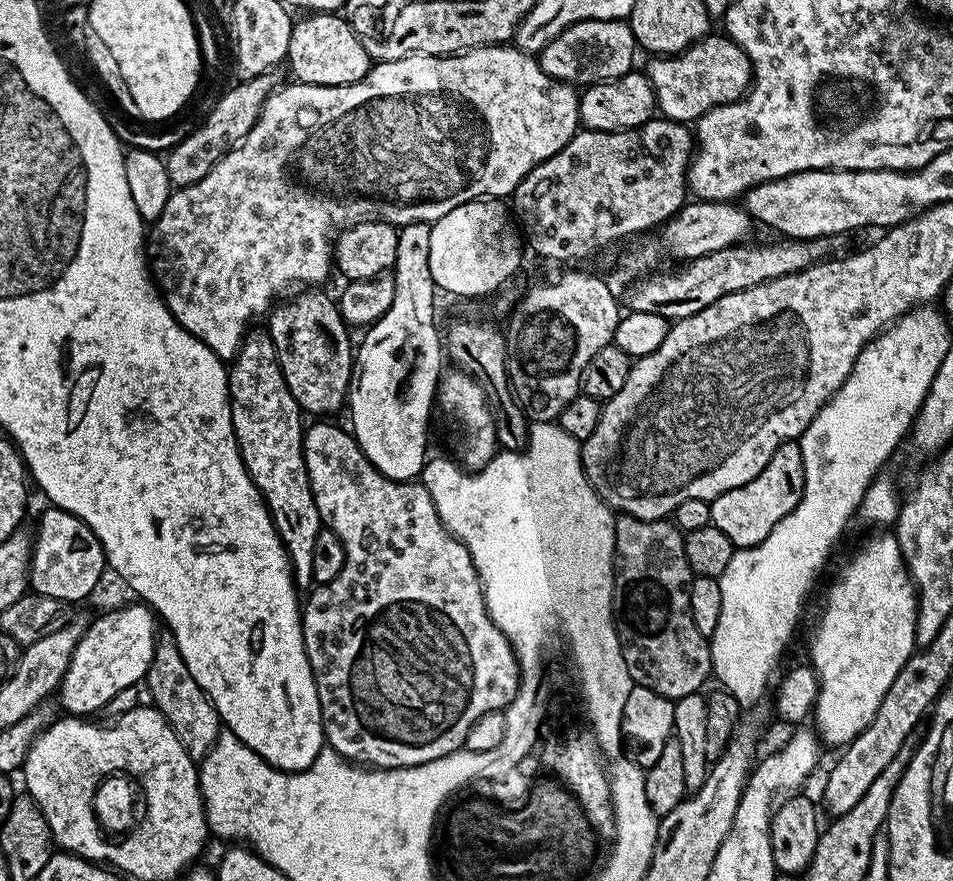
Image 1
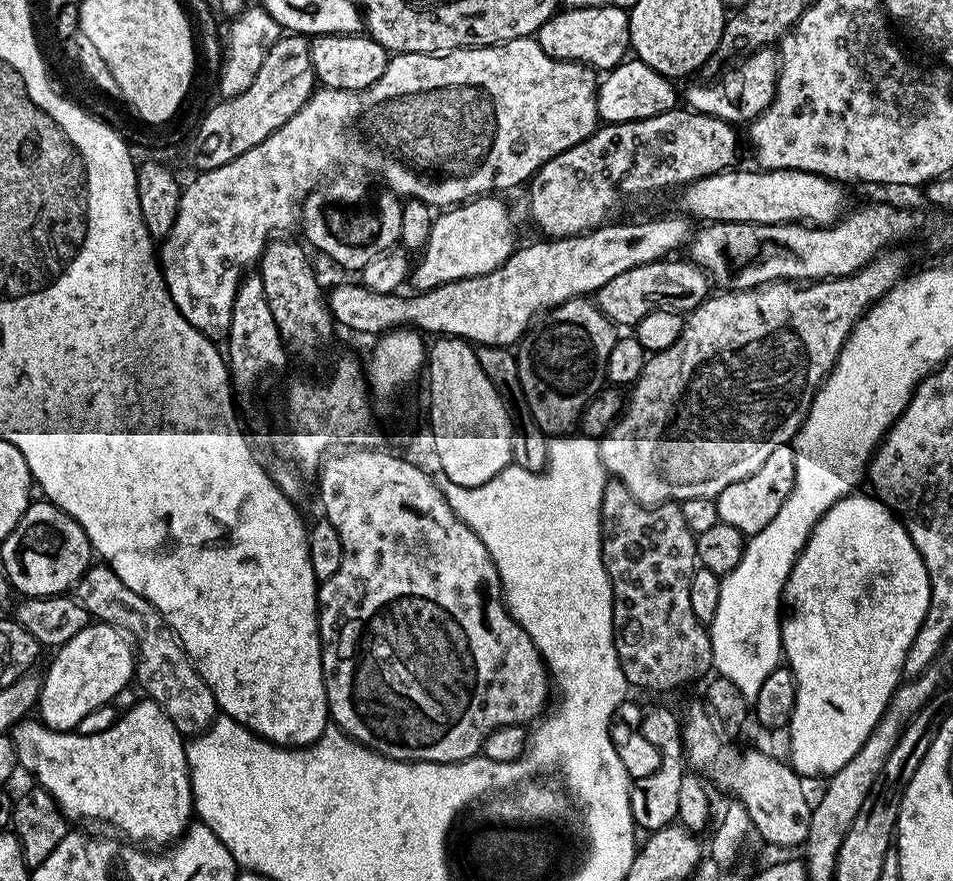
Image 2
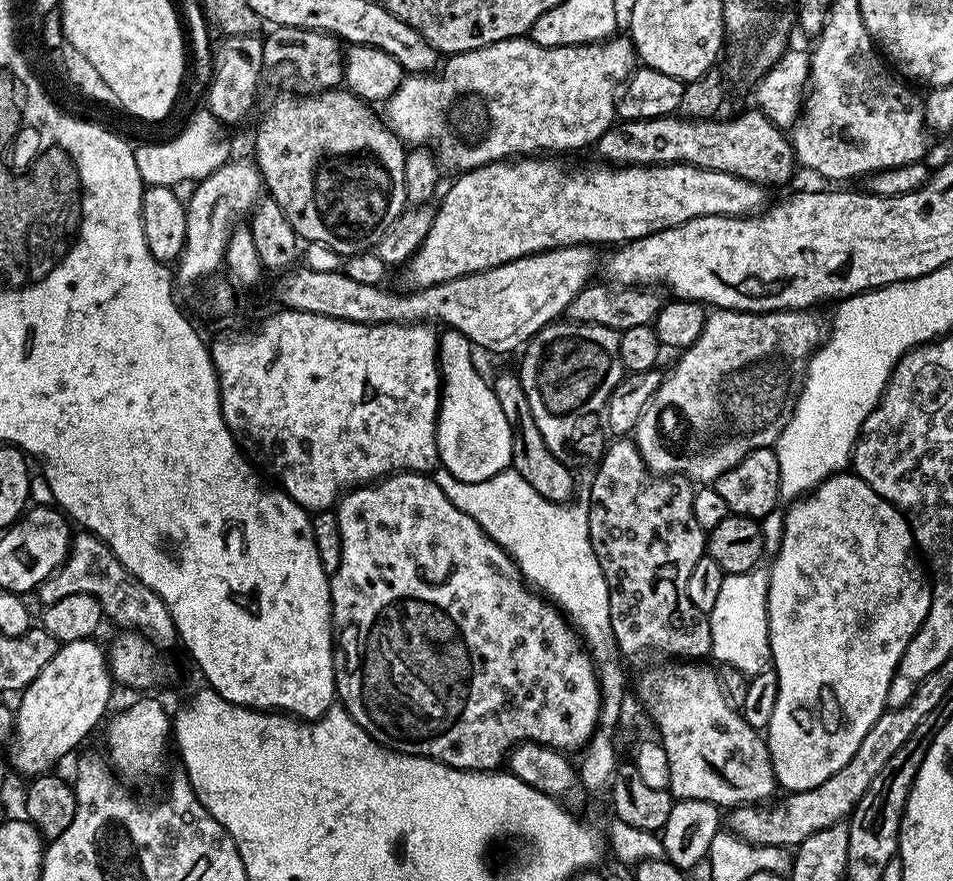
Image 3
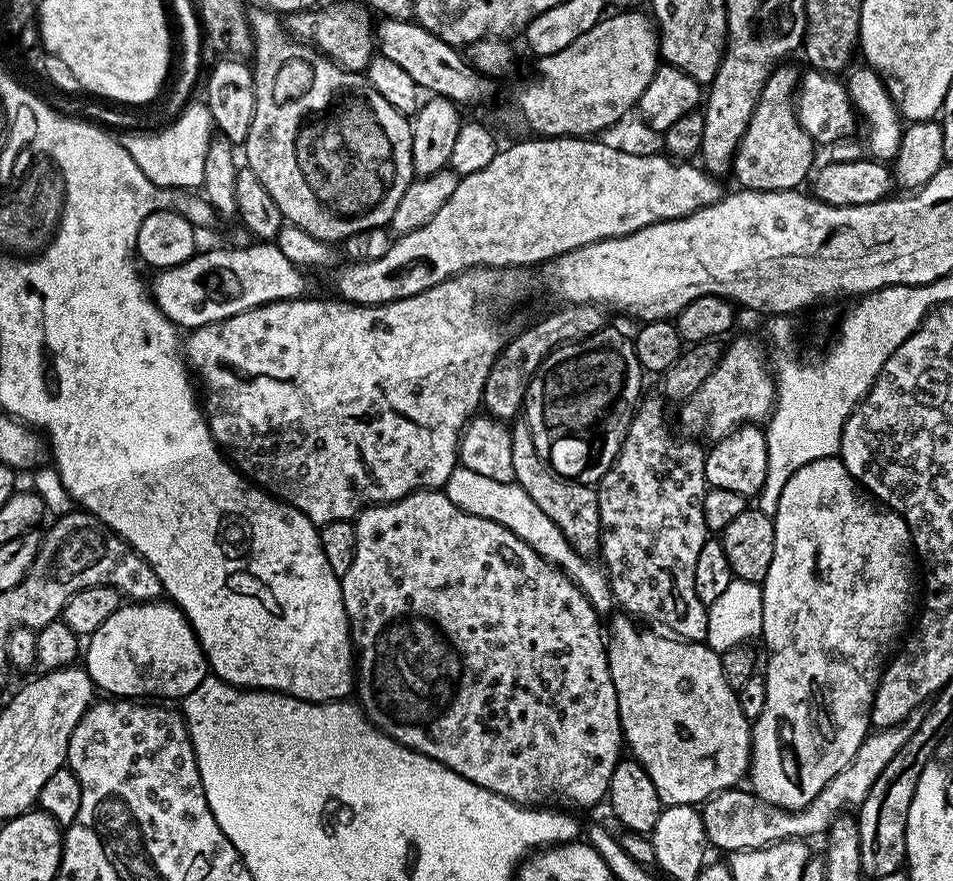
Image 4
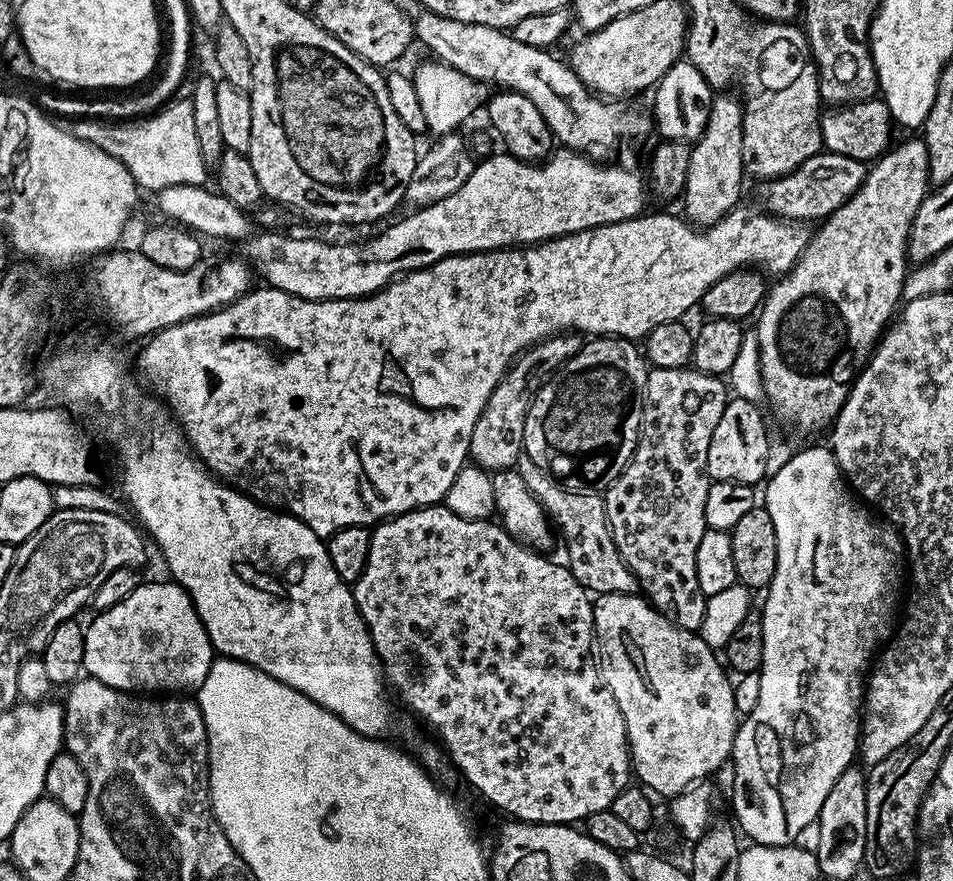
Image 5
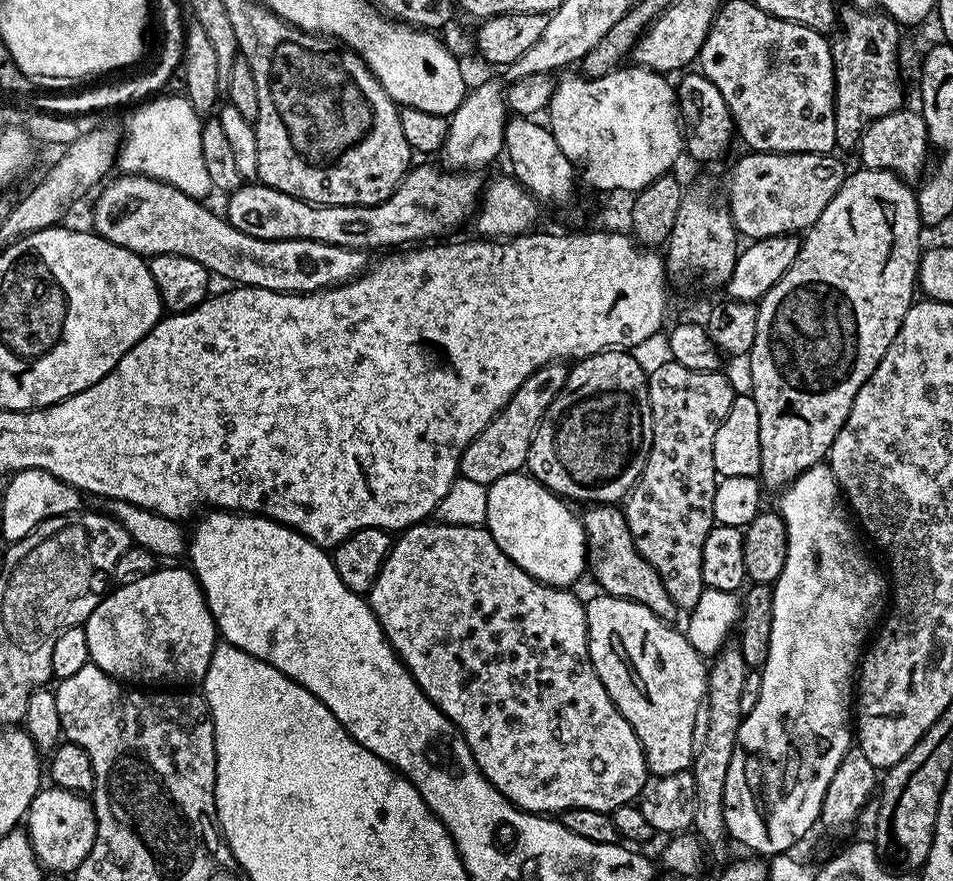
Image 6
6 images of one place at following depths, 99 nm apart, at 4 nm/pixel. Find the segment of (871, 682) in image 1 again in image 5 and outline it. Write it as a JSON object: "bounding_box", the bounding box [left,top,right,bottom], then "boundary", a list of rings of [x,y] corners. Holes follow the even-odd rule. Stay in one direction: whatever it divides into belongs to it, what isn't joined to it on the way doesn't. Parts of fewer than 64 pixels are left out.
{"bounding_box":[730,447,906,847],"boundary":[[[831,447],[793,451],[777,468],[780,469],[777,472],[775,469],[767,477],[763,485],[764,492],[762,488],[762,507],[770,514],[770,519],[774,522],[774,530],[778,534],[778,566],[774,570],[772,583],[766,589],[768,597],[764,600],[764,608],[762,607],[764,653],[759,671],[761,693],[758,694],[758,702],[754,710],[739,721],[730,757],[730,769],[732,768],[733,774],[736,775],[732,780],[732,812],[736,815],[735,823],[743,835],[745,832],[749,836],[748,840],[753,845],[765,844],[767,847],[795,845],[800,840],[799,836],[807,828],[809,831],[815,825],[820,819],[822,802],[826,802],[826,794],[830,794],[830,786],[834,786],[836,779],[850,767],[857,755],[858,741],[862,735],[862,701],[866,691],[866,673],[881,643],[880,636],[887,637],[888,623],[892,619],[893,621],[897,619],[898,605],[902,600],[900,571],[905,571],[906,568],[904,541],[900,539],[899,531],[887,522],[875,524],[872,521],[873,513],[854,495],[848,481],[844,479],[844,473],[841,472]]]}

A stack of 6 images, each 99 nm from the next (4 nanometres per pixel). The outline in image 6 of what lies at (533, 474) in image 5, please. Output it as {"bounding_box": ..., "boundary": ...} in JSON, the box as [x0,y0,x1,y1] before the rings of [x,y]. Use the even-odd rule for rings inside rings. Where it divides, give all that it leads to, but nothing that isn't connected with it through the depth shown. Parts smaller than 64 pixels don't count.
{"bounding_box":[582,504,678,621],"boundary":[[[593,504],[585,507],[582,513],[585,538],[587,540],[587,559],[590,568],[596,571],[596,580],[603,591],[610,596],[619,596],[626,600],[633,600],[646,610],[650,610],[660,620],[675,621],[678,609],[666,594],[666,586],[662,586],[662,578],[646,558],[634,546],[634,538],[628,529],[630,520],[623,511],[614,504]]]}

